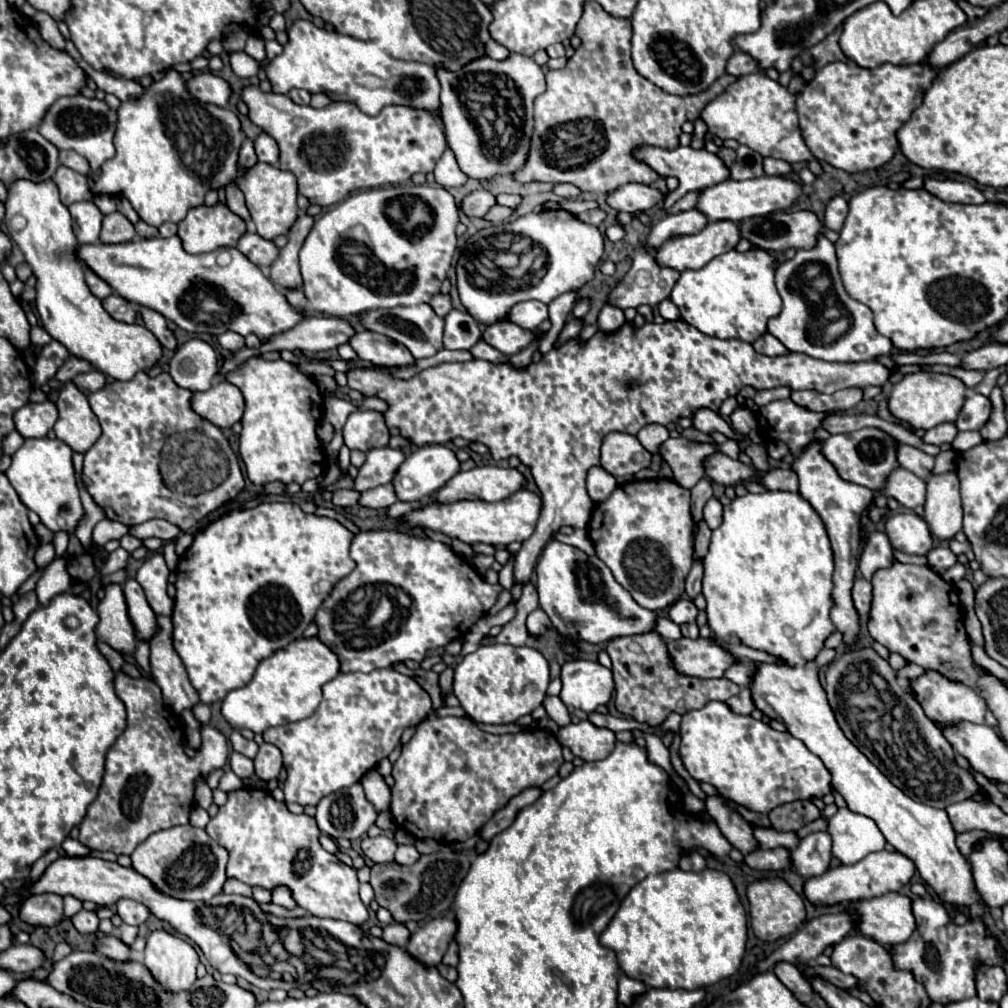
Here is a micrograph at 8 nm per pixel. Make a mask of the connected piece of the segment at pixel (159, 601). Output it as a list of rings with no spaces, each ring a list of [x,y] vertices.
[[[153,552],[137,570],[137,582],[143,586],[149,606],[157,616],[171,616],[173,600],[167,596],[167,580],[171,570],[161,552]]]

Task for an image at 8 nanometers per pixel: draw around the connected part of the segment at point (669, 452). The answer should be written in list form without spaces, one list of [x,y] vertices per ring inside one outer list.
[[[669,438],[659,452],[673,470],[673,480],[683,488],[693,488],[705,476],[705,458],[715,454],[719,446],[701,444],[689,438]]]

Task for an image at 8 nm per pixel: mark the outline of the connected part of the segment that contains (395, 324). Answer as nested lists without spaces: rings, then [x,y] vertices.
[[[429,304],[395,306],[393,310],[367,310],[365,314],[357,314],[357,320],[365,330],[371,330],[371,332],[383,334],[387,338],[393,338],[395,342],[401,342],[413,354],[415,360],[429,358],[443,348],[445,318],[437,316]]]

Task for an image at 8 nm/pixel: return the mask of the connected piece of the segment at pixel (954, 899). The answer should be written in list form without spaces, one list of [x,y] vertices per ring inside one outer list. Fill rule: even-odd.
[[[825,648],[819,652],[817,660],[809,662],[803,670],[759,662],[757,678],[753,678],[753,682],[749,684],[749,688],[753,690],[753,706],[773,720],[781,718],[787,732],[801,740],[809,752],[821,758],[821,762],[831,774],[831,786],[843,796],[847,808],[855,814],[865,814],[867,818],[871,818],[885,836],[885,840],[897,852],[913,858],[913,864],[921,874],[923,882],[945,904],[963,908],[969,920],[983,920],[985,902],[975,888],[969,860],[955,844],[955,830],[949,822],[947,812],[919,804],[905,796],[845,738],[845,734],[837,726],[833,710],[817,678],[819,668],[829,664],[835,654],[837,652],[833,648]]]

